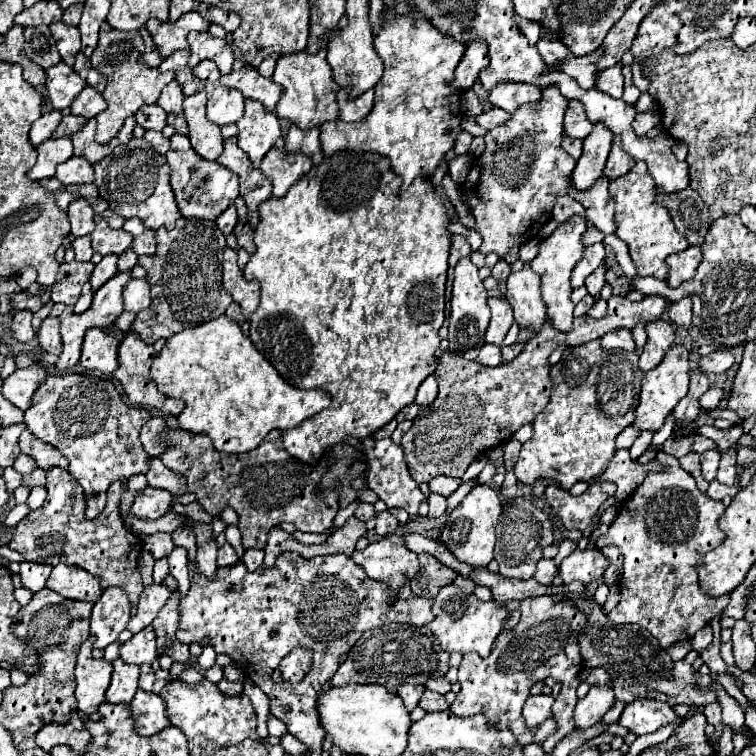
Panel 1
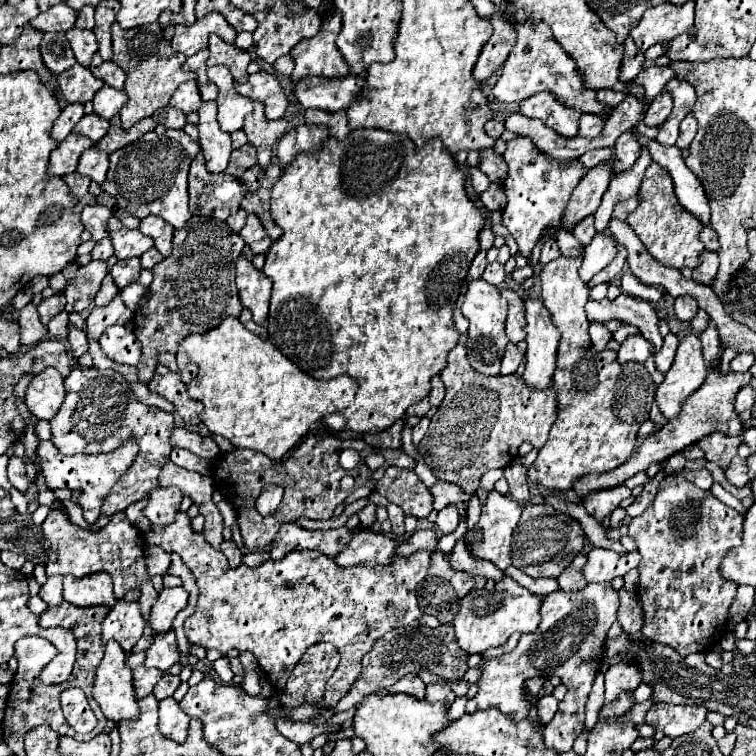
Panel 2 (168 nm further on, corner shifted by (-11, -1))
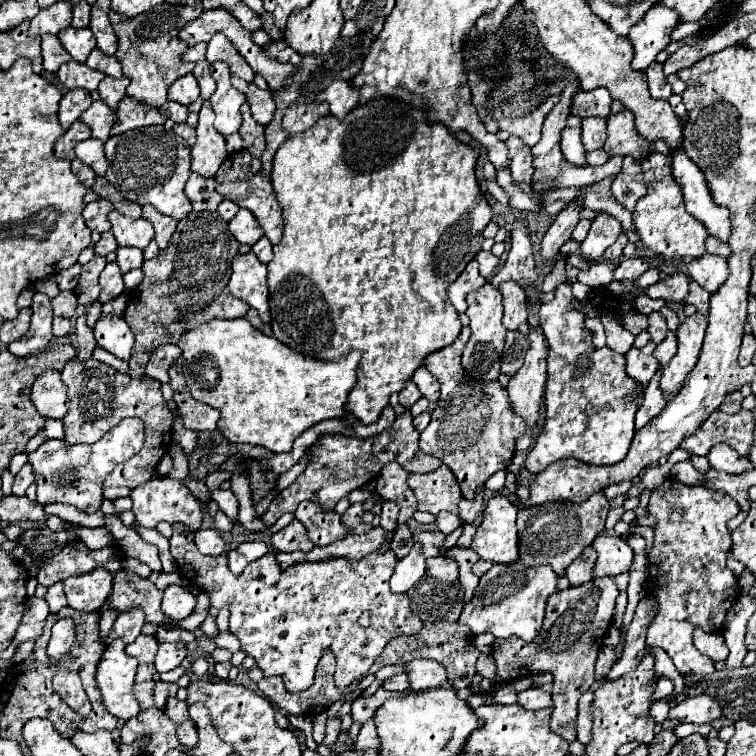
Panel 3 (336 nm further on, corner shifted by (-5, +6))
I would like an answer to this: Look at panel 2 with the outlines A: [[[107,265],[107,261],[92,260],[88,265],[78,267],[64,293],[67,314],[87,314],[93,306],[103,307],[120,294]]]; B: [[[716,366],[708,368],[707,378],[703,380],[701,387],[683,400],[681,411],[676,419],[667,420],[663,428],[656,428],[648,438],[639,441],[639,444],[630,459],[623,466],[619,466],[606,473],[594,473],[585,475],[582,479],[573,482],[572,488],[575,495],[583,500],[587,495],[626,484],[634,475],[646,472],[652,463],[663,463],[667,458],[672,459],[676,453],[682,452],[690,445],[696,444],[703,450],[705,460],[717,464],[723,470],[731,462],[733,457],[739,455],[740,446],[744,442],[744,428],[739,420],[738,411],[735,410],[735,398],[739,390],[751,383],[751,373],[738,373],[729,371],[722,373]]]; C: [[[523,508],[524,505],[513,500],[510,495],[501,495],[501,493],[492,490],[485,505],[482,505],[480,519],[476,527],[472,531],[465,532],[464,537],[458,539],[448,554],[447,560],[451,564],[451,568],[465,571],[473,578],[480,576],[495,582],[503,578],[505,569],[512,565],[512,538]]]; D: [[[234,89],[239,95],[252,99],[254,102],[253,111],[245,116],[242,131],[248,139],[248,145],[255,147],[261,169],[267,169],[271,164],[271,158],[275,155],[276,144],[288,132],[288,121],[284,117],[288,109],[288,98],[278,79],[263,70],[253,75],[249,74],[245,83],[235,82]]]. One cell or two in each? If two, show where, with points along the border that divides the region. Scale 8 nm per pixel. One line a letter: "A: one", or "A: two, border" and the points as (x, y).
A: two, border (109, 274), (101, 281), (93, 300), (94, 305)
B: two, border (743, 432), (729, 435), (717, 430), (705, 434), (696, 443)
C: two, border (464, 537), (466, 547), (473, 555), (492, 562), (503, 572)
D: two, border (254, 102), (258, 100), (263, 105), (263, 113), (269, 119), (284, 117)

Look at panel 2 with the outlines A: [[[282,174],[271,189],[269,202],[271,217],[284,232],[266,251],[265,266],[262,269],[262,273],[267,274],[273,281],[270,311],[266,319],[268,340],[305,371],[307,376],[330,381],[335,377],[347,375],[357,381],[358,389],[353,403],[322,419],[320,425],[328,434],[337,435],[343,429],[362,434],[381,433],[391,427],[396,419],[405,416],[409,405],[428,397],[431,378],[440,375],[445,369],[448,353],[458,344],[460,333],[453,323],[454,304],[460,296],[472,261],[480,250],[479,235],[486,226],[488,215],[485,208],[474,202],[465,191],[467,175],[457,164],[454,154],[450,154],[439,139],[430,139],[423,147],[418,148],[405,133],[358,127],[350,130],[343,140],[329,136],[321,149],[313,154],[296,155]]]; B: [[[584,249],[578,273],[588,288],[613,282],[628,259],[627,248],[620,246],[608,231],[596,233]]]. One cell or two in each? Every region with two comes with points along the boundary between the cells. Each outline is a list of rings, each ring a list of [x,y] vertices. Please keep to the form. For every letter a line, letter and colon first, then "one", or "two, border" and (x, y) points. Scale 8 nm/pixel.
A: one
B: two, border (619, 245), (610, 261), (585, 283)

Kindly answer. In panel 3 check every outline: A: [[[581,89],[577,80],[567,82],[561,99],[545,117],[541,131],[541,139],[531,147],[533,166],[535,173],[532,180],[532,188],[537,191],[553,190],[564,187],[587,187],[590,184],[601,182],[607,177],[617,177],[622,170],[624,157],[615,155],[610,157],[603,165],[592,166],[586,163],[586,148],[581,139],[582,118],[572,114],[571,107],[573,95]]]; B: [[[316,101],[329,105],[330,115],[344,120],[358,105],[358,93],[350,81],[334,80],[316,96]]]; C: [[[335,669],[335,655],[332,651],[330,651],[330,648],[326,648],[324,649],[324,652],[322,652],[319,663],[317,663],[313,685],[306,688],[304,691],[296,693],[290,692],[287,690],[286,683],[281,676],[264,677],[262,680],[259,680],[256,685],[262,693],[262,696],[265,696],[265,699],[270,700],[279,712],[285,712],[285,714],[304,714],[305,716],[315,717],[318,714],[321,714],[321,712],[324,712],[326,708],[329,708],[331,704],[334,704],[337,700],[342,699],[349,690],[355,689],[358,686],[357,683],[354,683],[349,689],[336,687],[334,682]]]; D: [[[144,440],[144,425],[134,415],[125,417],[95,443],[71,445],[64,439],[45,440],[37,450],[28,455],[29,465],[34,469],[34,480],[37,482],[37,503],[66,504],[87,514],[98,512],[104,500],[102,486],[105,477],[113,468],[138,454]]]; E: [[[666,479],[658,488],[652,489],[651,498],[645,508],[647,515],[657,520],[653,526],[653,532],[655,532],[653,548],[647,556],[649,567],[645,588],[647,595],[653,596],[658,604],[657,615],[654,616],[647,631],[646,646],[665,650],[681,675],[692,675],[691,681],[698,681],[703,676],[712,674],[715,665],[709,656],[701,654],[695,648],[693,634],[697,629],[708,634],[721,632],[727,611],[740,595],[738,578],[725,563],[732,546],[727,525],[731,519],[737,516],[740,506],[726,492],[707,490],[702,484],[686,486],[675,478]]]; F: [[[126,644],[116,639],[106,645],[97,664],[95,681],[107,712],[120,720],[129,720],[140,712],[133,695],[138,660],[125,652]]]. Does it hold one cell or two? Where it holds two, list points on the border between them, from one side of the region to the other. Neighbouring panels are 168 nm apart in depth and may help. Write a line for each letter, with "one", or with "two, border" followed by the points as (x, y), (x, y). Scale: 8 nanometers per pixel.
A: two, border (571, 112), (565, 118), (565, 125), (560, 131), (560, 152), (575, 165), (587, 164)
B: one
C: one
D: one
E: one
F: one

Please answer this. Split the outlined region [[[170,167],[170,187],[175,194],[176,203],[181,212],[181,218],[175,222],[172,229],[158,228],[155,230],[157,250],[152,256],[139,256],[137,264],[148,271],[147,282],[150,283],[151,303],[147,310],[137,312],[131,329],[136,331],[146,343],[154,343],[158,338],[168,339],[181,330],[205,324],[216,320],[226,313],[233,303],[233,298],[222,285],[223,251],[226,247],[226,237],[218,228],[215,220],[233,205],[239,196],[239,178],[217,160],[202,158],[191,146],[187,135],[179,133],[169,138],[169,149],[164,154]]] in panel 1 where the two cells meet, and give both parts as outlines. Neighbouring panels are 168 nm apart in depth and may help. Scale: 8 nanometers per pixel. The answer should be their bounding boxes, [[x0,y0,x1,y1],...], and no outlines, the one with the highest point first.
[[164,133,239,221],[131,216,233,343]]

